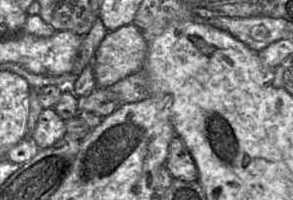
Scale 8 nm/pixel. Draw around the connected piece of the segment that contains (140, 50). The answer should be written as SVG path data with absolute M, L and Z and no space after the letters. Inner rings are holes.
M134 24L107 33L93 60L97 88L107 88L143 70L148 41Z

